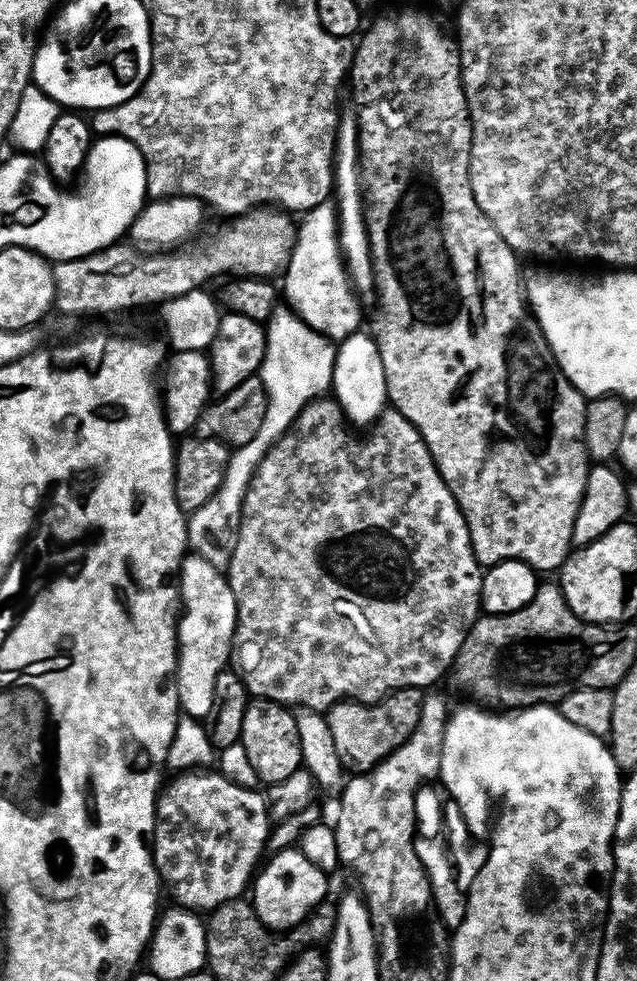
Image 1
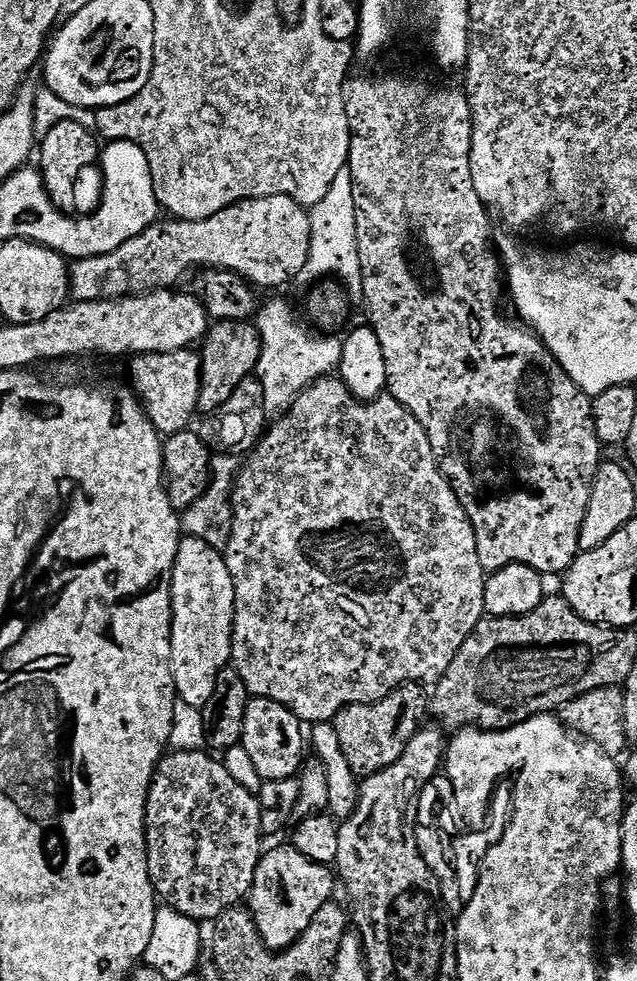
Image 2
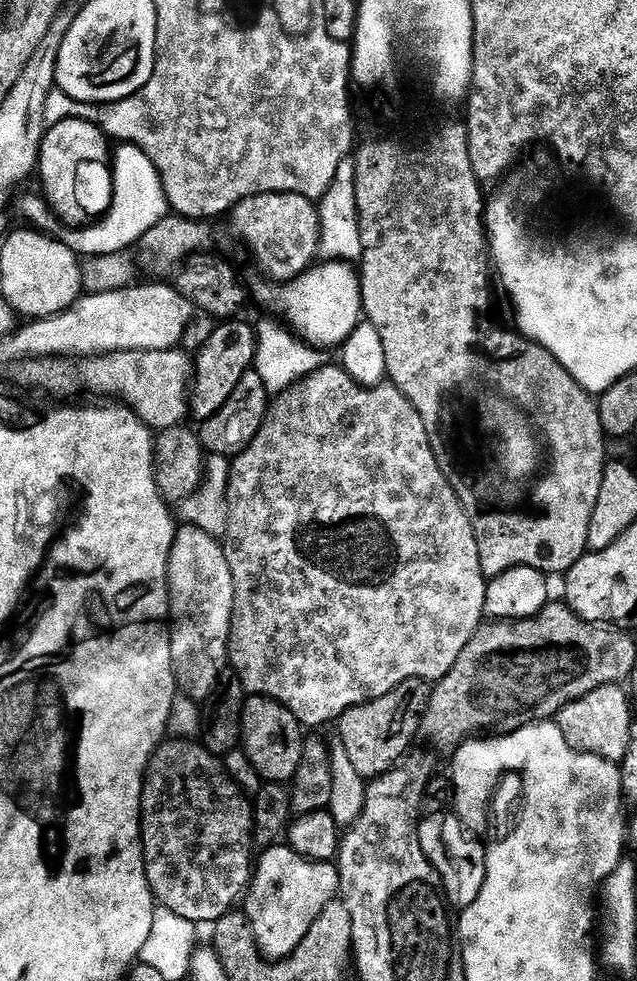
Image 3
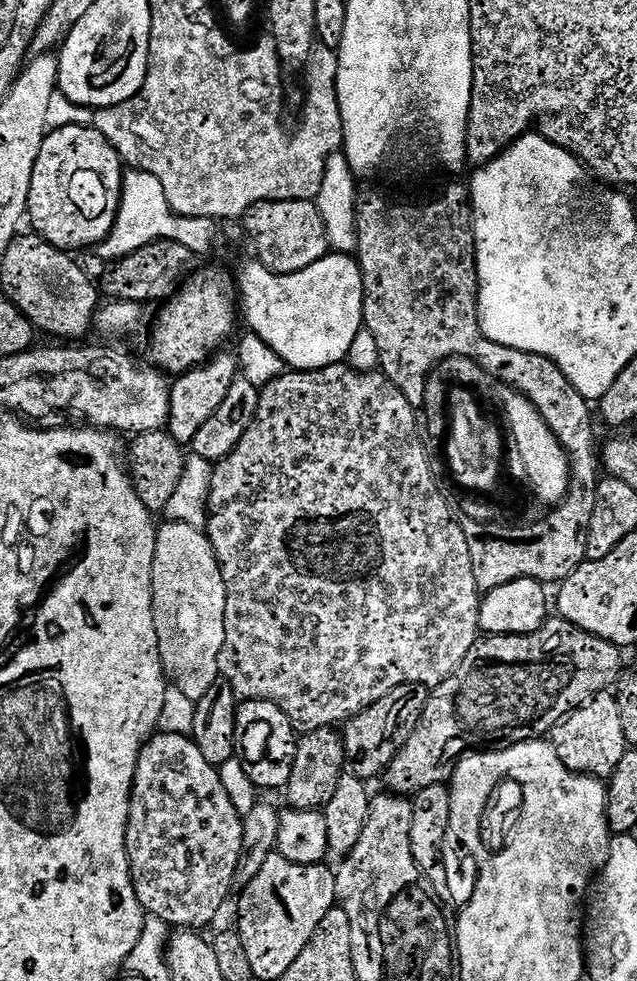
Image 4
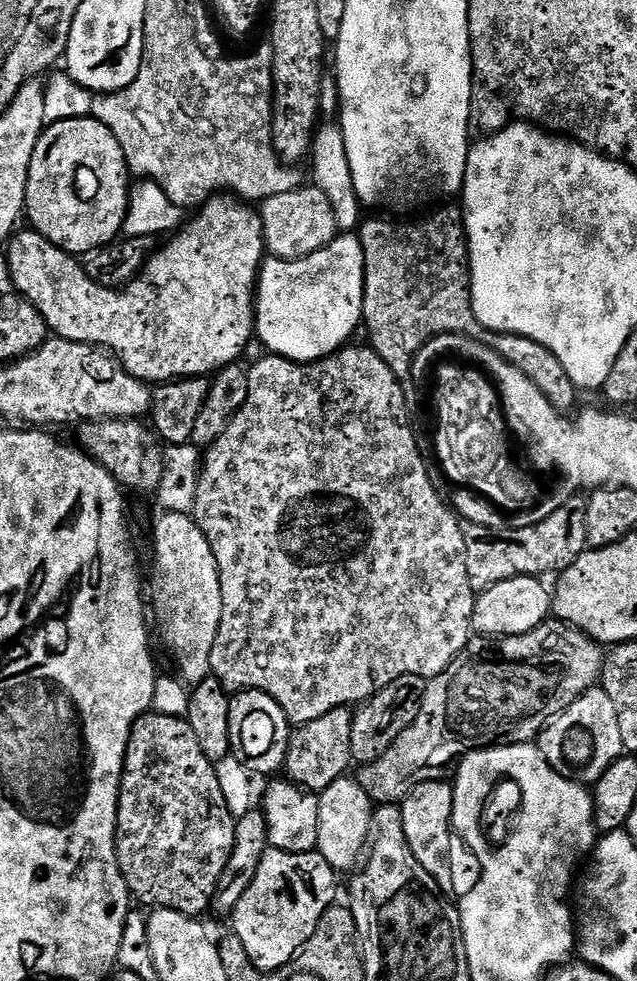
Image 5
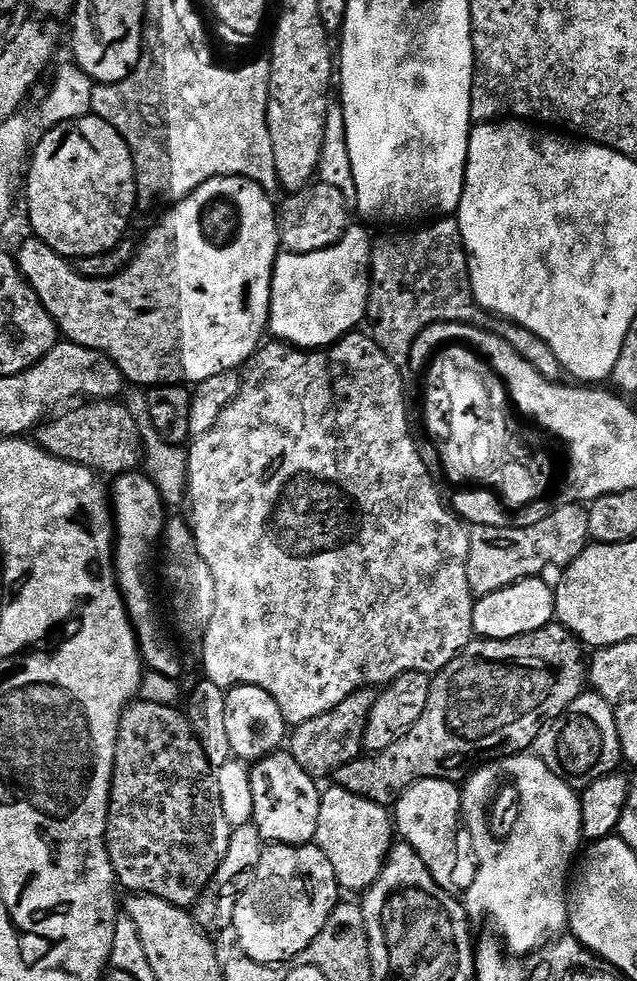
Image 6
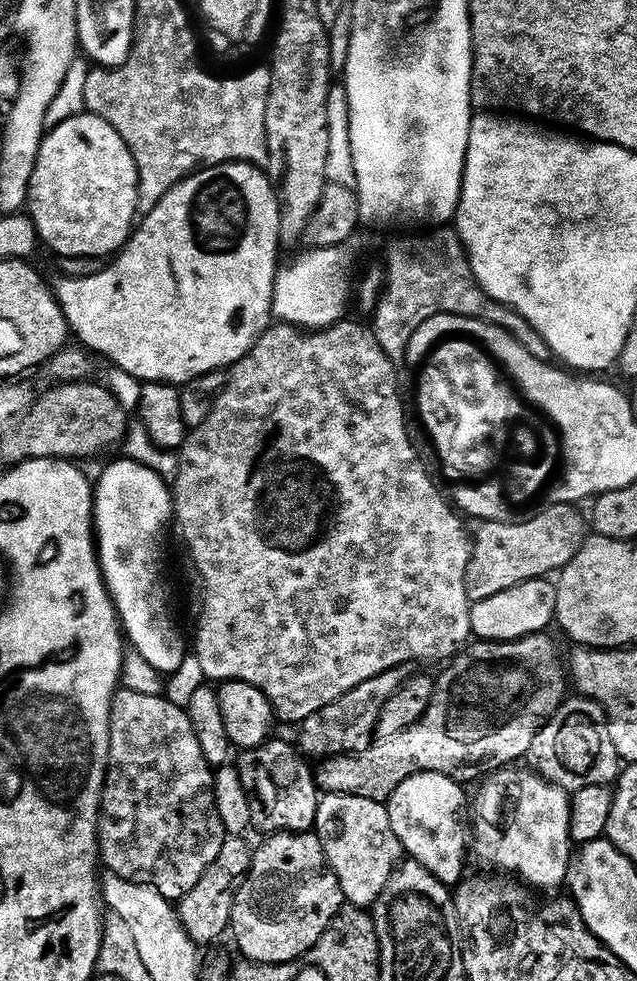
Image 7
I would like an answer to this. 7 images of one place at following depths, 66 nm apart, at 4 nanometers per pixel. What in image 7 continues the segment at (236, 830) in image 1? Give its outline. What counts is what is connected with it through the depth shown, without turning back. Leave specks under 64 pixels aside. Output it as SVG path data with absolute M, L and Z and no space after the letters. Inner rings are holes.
M121 687L112 699L110 754L104 793L100 799L100 858L109 873L136 884L156 887L168 901L184 899L202 874L210 870L226 839L216 812L216 777L206 762L187 711L163 695L135 693Z

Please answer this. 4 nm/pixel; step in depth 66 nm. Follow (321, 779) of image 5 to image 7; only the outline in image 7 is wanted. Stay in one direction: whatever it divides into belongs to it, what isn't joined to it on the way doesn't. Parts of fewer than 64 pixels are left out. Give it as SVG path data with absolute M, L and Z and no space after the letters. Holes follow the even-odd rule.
M403 664L397 668L386 670L366 682L362 686L354 686L342 698L330 702L318 714L306 718L303 724L299 725L300 744L298 748L305 757L327 758L329 756L351 756L366 750L374 739L376 722L386 702L390 700L401 686L414 675L414 668L411 664Z

